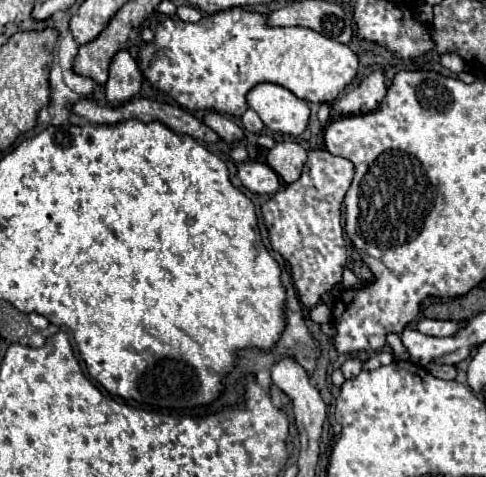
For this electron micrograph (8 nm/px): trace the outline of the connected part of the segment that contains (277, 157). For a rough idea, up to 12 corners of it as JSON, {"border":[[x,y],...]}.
{"border":[[282,141],[268,151],[268,165],[284,183],[294,183],[306,149]]}

